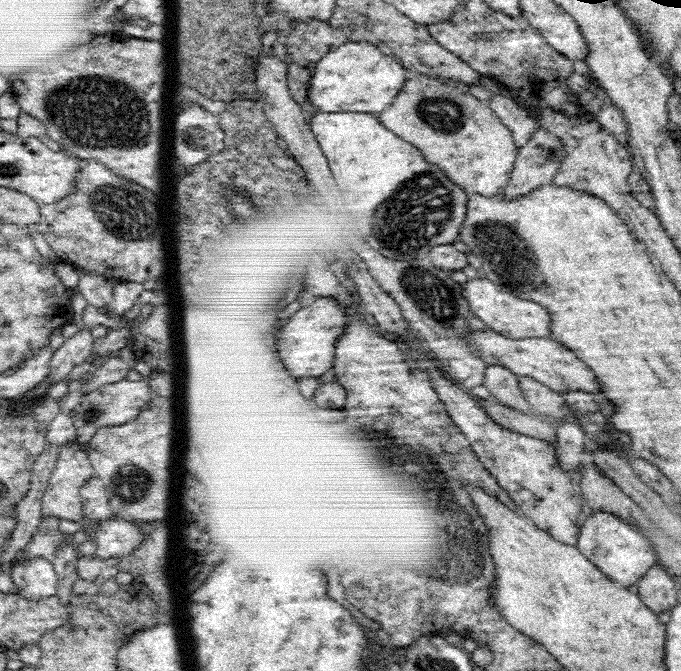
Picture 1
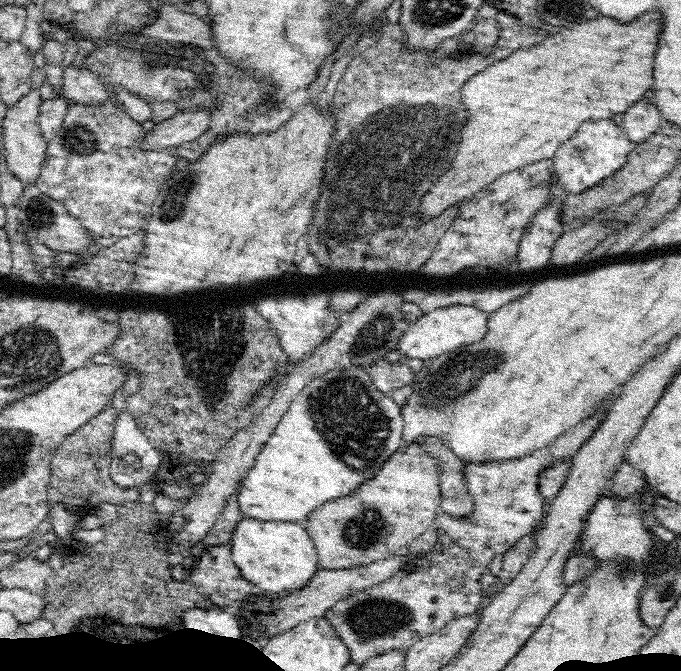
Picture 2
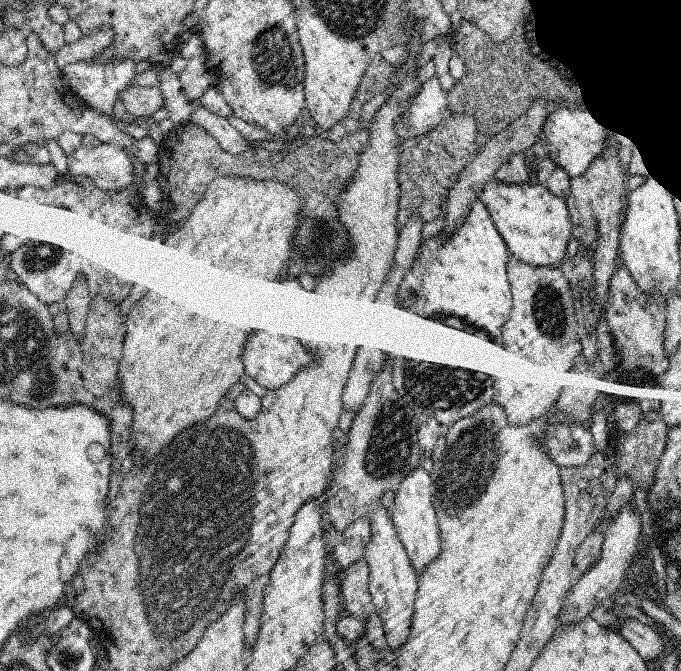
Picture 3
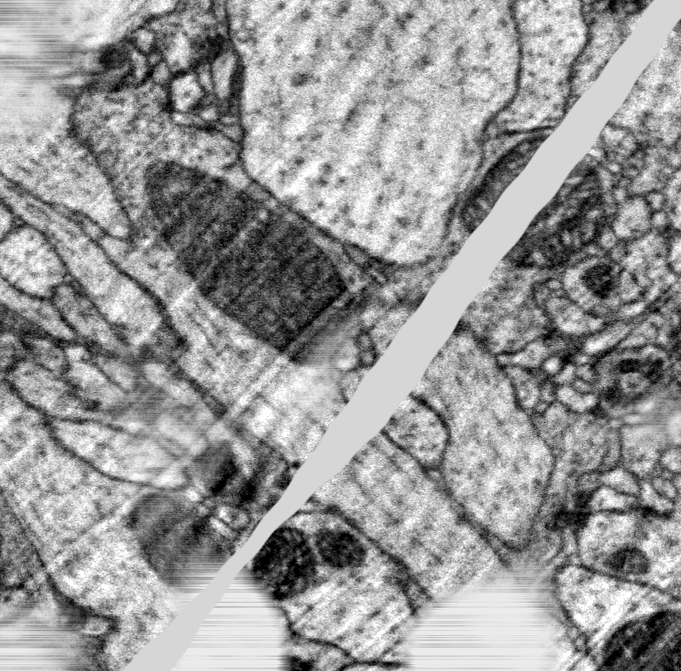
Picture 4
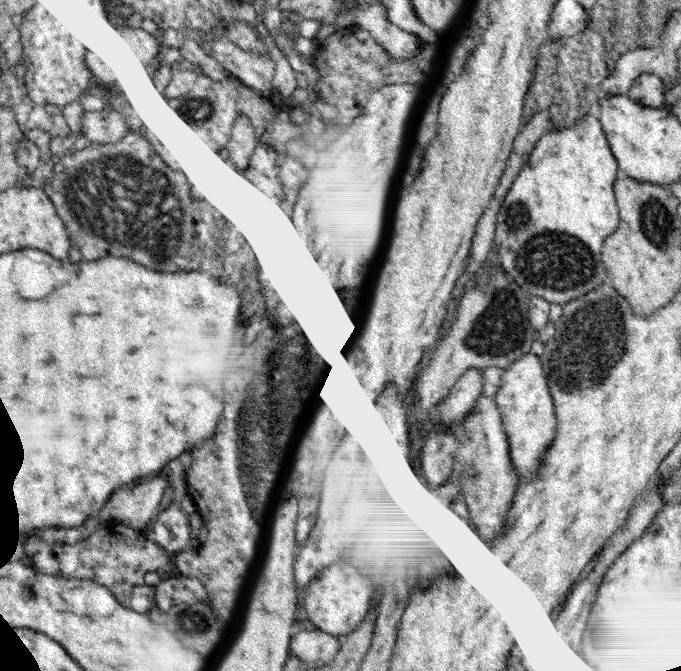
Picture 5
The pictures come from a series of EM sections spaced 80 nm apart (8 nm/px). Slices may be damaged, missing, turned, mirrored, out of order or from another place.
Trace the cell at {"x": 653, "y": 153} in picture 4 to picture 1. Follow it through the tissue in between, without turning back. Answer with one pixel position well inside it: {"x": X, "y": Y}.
{"x": 11, "y": 620}

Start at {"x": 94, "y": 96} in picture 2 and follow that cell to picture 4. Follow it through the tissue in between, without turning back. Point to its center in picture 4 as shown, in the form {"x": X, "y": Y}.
{"x": 634, "y": 218}

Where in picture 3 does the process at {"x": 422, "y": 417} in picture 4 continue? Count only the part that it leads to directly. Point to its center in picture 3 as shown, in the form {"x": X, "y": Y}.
{"x": 270, "y": 354}

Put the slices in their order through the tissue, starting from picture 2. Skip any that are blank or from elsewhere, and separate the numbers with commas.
2, 1, 3, 5, 4

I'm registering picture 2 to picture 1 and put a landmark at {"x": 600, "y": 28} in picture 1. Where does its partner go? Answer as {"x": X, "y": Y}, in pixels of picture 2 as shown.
{"x": 493, "y": 642}

